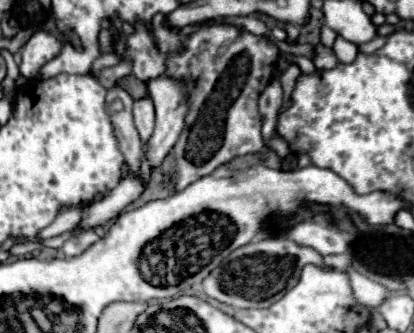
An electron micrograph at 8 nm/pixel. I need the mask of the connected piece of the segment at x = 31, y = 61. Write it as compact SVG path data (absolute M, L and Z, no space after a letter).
M38 30L24 46L22 50L22 64L20 64L20 76L24 78L34 78L38 74L38 70L52 58L56 58L60 54L64 46L64 40L58 40L56 36Z

